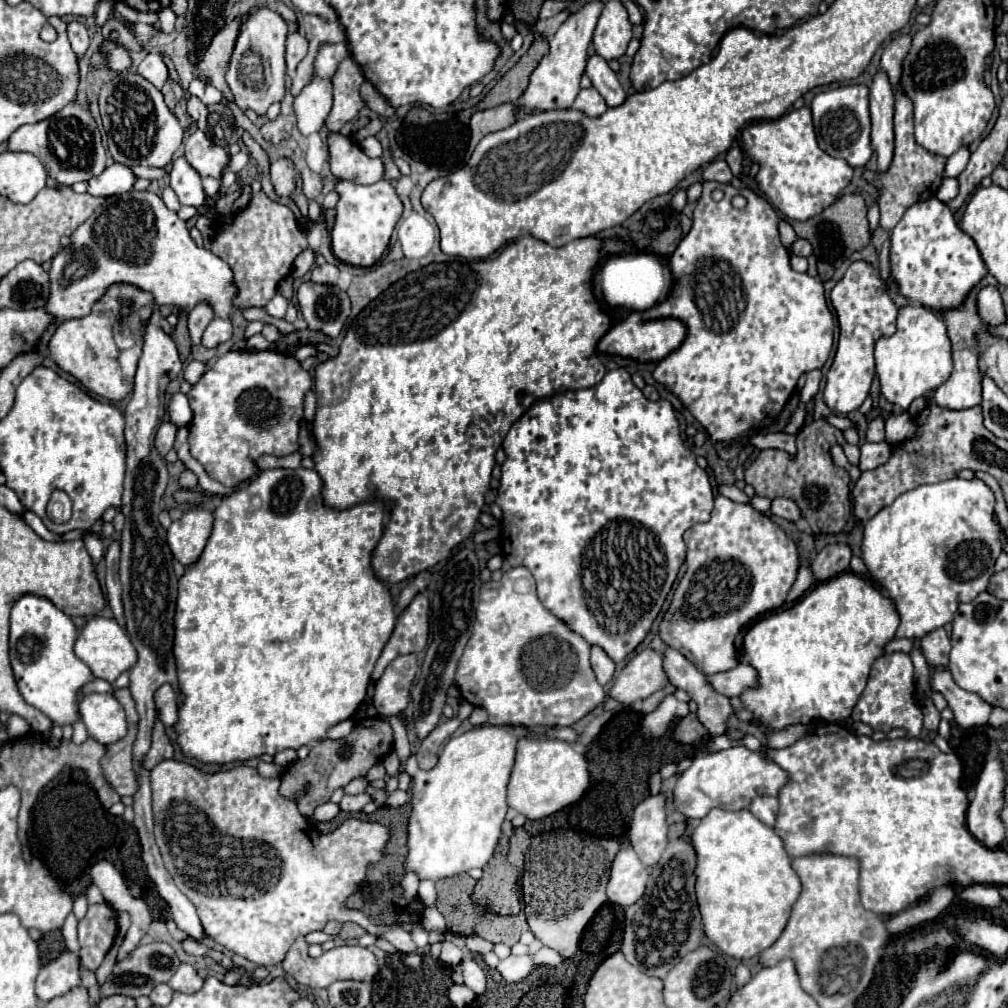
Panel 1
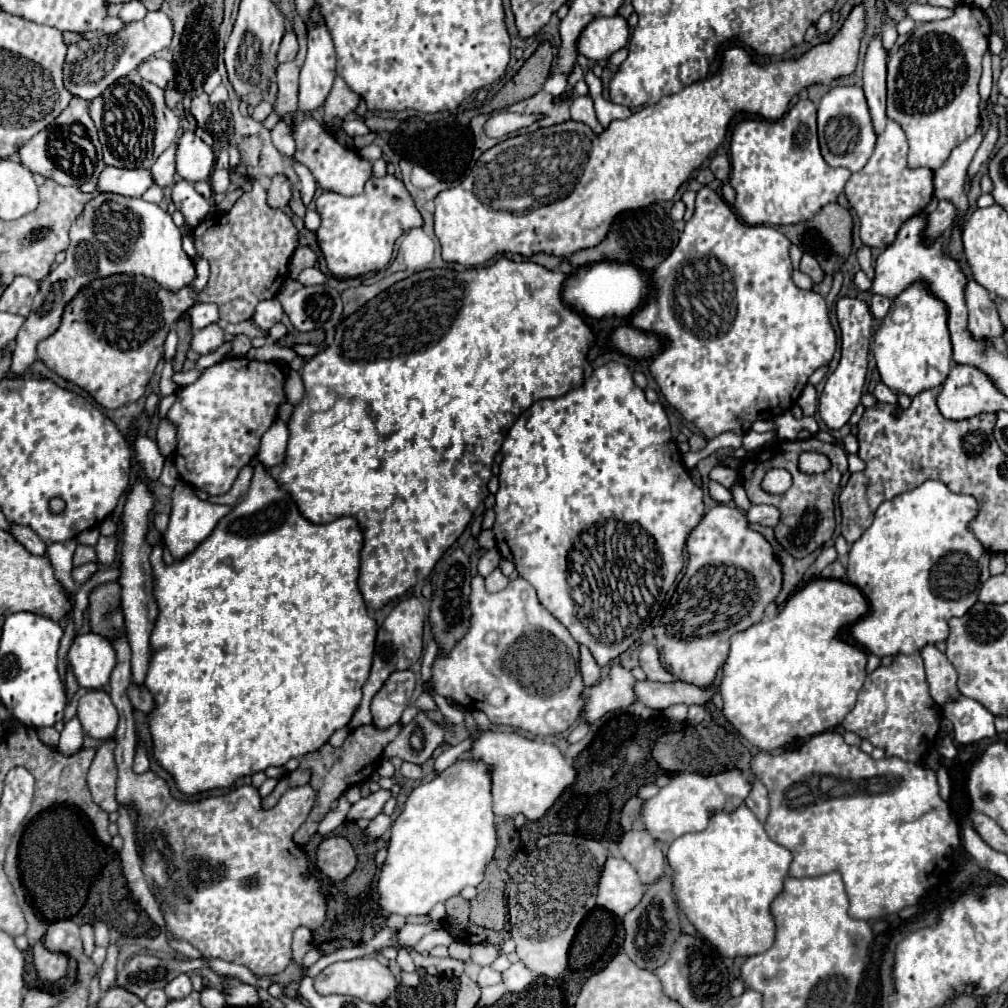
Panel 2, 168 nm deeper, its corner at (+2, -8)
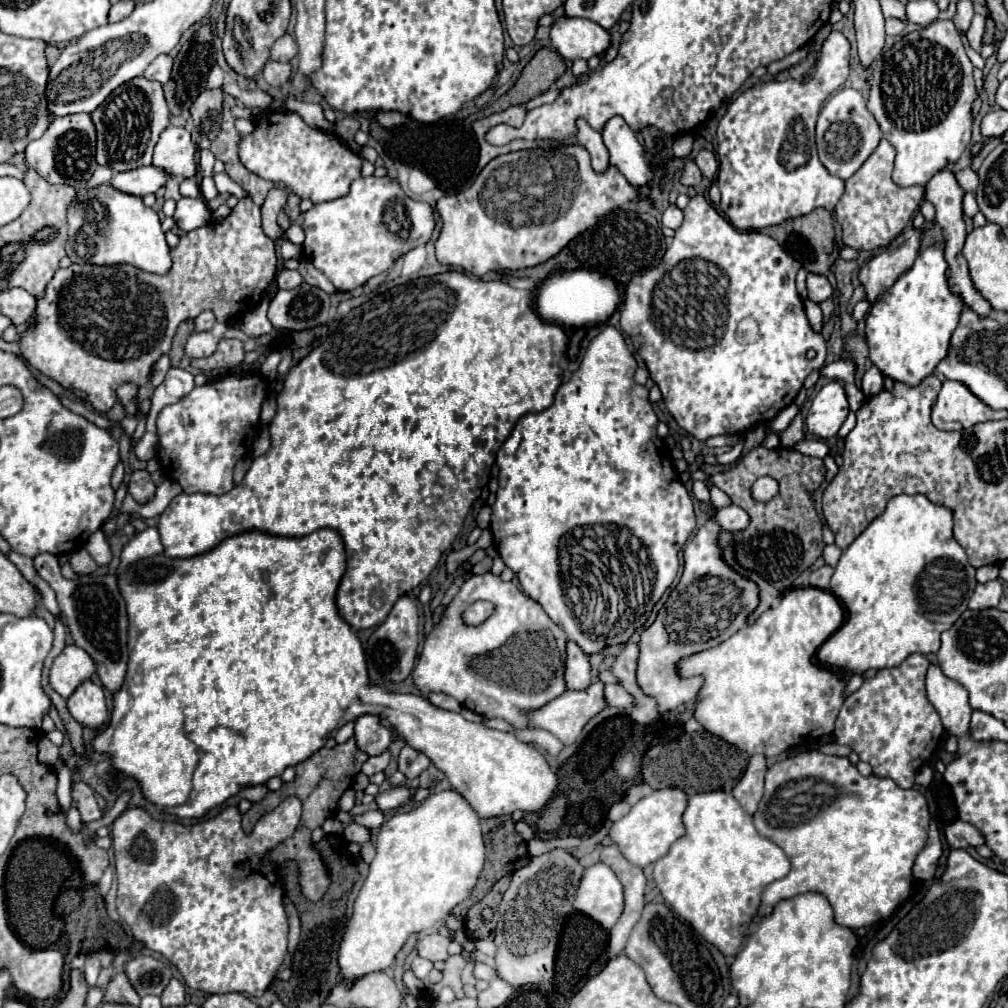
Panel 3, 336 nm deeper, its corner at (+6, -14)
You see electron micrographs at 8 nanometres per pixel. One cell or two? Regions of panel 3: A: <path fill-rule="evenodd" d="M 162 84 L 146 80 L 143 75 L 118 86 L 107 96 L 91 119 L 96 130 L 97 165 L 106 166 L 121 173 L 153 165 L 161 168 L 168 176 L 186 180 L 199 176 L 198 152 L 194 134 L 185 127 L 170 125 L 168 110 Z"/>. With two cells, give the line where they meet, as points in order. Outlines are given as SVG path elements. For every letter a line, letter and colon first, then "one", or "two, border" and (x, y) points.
A: two, border (170, 125), (159, 136), (154, 146), (151, 157), (152, 164)

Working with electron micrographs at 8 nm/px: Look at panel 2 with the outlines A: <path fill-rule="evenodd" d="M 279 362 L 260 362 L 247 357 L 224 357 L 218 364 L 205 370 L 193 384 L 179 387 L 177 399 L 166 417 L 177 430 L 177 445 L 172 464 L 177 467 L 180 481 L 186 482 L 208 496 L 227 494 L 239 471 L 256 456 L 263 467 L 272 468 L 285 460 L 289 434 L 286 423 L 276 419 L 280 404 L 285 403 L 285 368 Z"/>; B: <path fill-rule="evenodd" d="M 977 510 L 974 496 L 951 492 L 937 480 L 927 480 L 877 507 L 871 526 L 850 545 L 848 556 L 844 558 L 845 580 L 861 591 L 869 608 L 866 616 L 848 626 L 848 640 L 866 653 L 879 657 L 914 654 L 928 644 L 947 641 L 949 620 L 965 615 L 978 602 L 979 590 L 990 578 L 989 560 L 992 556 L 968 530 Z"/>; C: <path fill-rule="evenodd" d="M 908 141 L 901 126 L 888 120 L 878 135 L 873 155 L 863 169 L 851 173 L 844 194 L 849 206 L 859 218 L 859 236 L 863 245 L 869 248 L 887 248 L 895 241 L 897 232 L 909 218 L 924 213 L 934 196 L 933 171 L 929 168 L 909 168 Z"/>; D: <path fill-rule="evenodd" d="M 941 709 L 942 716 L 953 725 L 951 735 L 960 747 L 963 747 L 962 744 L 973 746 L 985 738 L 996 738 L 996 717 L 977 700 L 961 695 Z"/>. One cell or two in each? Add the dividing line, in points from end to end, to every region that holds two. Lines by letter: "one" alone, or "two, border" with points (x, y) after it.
A: two, border (276, 419), (260, 437), (256, 455)
B: one
C: one
D: one

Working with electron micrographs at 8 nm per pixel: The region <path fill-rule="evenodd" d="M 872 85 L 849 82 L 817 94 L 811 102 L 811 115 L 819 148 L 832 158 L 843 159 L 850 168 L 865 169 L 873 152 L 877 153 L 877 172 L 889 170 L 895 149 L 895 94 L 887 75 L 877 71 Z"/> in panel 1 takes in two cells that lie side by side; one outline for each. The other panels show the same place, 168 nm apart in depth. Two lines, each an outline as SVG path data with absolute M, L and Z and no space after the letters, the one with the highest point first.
M877 71L873 76L869 91L870 141L872 150L877 153L876 170L884 173L891 166L895 149L895 94L884 72Z
M849 82L817 94L810 106L819 148L832 158L845 160L852 169L865 169L874 152L870 141L869 91L868 86Z

